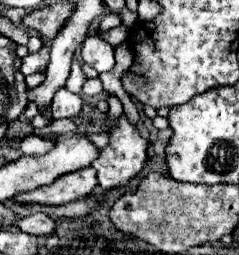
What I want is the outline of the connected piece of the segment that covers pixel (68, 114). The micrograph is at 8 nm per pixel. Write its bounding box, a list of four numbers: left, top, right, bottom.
[52,88,82,120]

